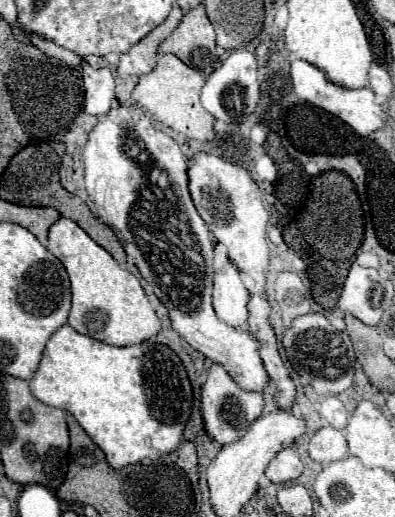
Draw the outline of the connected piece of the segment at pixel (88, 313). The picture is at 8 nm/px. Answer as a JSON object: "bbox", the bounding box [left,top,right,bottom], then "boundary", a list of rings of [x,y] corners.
{"bbox":[48,217,160,347],"boundary":[[[60,217],[50,227],[50,231],[48,231],[48,251],[54,253],[68,271],[68,277],[70,277],[70,283],[72,283],[72,309],[70,309],[68,325],[74,327],[78,333],[94,337],[94,339],[108,343],[108,345],[126,347],[126,345],[136,345],[136,343],[148,341],[150,337],[154,337],[160,331],[160,319],[156,317],[152,305],[148,303],[140,281],[128,269],[120,267],[112,259],[112,255],[106,249],[102,249],[96,241],[92,241],[86,235],[86,231],[82,231],[72,219]]]}

